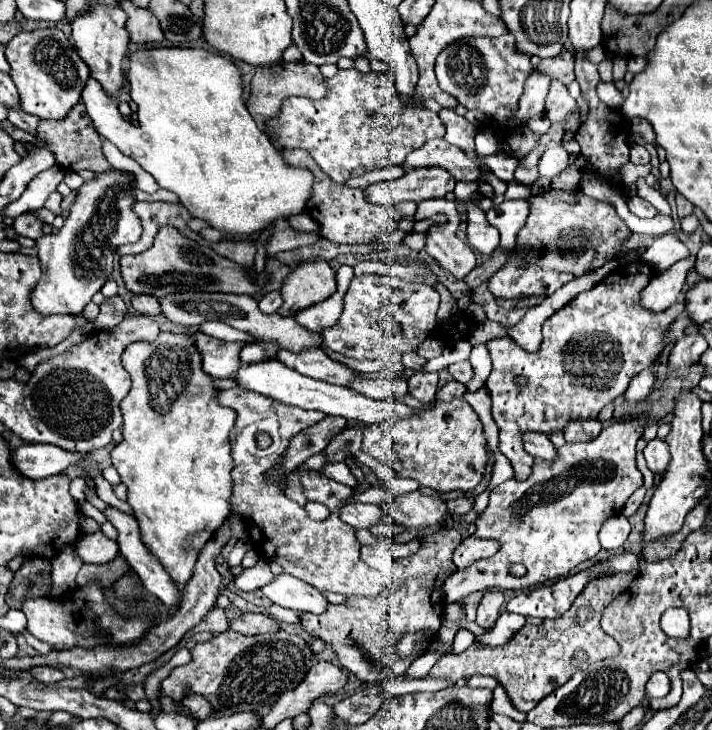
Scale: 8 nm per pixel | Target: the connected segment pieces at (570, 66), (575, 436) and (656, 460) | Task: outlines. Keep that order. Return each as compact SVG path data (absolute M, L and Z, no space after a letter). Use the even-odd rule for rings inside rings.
M563 48L562 53L554 59L542 59L536 69L564 85L570 85L572 81L575 81L574 57L568 53L566 48Z
M596 419L590 421L574 421L574 425L568 425L564 429L564 439L568 443L586 443L600 435L602 425Z
M655 438L651 440L646 449L644 449L644 459L648 463L648 469L652 473L664 473L666 465L670 463L670 453L668 453L668 445L664 440Z

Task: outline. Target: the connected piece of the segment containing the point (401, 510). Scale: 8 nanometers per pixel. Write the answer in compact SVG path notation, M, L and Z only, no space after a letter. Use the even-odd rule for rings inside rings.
M420 491L404 493L394 497L394 501L378 503L386 515L390 515L396 523L406 527L426 527L436 525L446 517L446 505L438 495L424 495Z

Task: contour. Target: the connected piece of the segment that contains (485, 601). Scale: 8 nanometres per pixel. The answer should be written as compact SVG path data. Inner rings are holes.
M486 591L478 605L476 623L482 627L492 627L500 615L502 605L504 605L504 595L500 591Z

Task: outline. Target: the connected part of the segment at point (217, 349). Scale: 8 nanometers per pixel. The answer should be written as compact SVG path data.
M200 331L192 333L194 345L198 353L202 355L202 369L204 373L210 373L212 377L234 377L234 373L240 367L238 353L244 347L244 343L230 343L222 341L210 335L204 335Z

